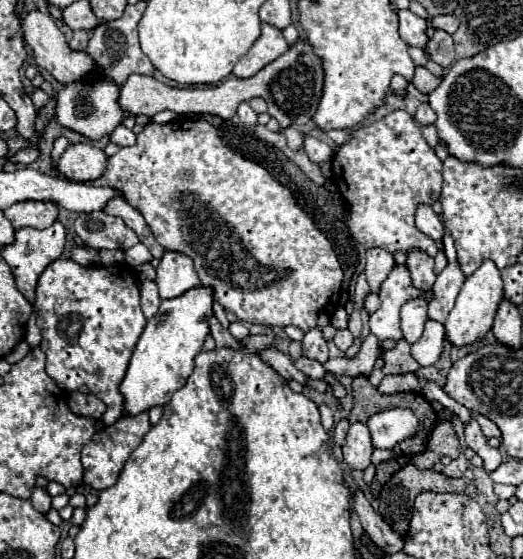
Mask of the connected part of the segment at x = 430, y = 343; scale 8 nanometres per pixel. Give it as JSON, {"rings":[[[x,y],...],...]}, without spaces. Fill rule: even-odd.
{"rings":[[[428,319],[422,337],[412,345],[412,357],[420,365],[434,365],[442,353],[442,343],[444,343],[444,325]]]}

